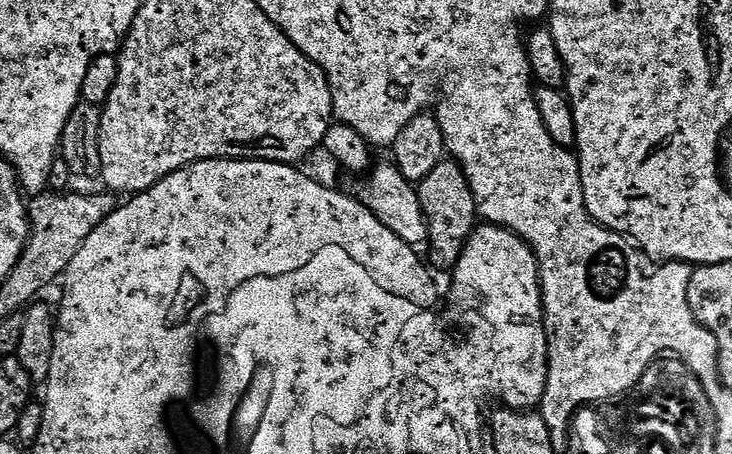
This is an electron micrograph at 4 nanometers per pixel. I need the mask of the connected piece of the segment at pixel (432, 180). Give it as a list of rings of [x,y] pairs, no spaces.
[[[445,160],[419,183],[417,192],[428,222],[429,265],[435,271],[451,271],[455,269],[469,237],[472,236],[478,224],[476,199],[469,185],[468,176],[457,161]]]

